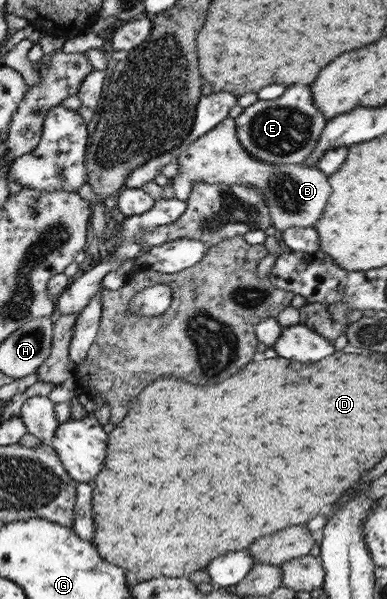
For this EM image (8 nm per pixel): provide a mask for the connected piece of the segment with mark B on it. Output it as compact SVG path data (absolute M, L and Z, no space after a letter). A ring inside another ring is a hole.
M228 116L214 129L183 147L177 155L178 172L169 180L174 197L186 201L194 183L222 183L222 185L252 185L264 195L270 211L272 226L278 231L292 227L312 227L322 217L332 189L328 177L309 165L268 165L255 159L236 136L235 119Z

